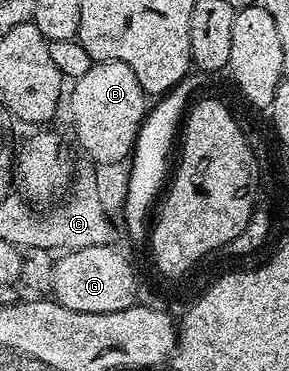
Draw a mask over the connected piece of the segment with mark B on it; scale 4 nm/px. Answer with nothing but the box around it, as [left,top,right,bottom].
[70,61,146,165]

